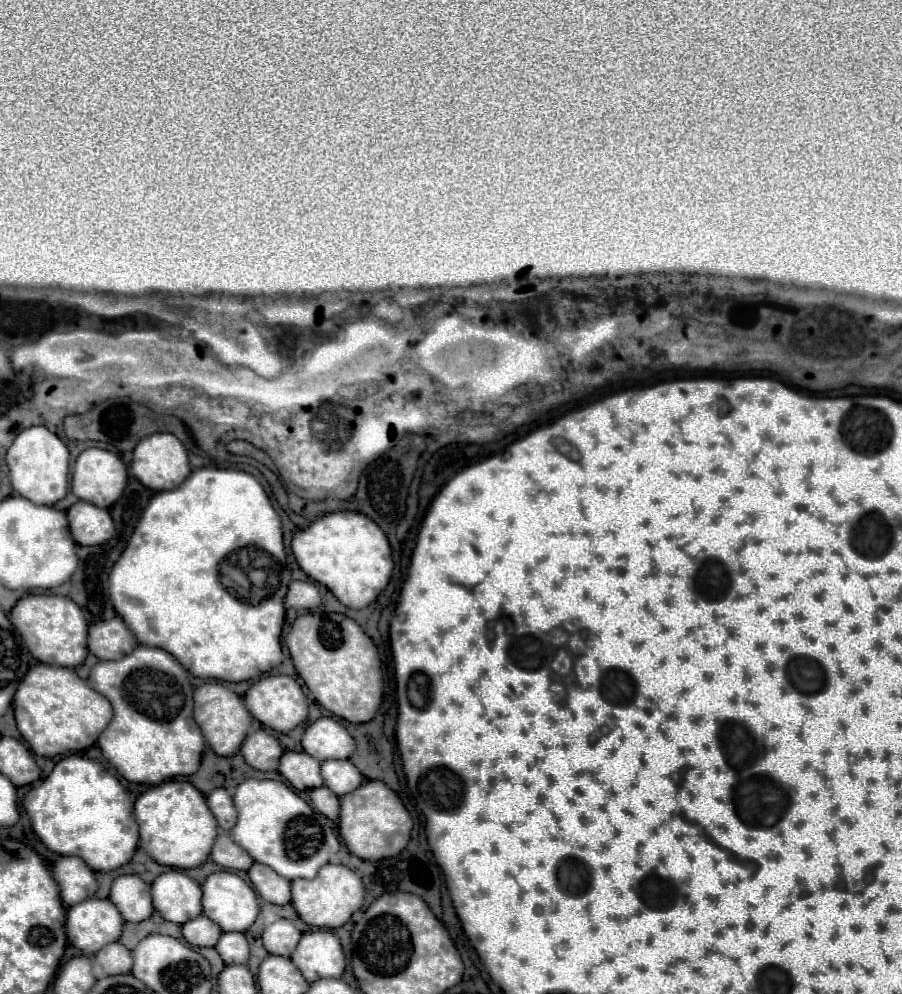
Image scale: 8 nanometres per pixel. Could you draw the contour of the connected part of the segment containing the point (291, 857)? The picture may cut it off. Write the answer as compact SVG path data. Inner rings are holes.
M246 779L234 793L234 805L238 809L238 823L230 831L232 839L246 849L254 861L272 867L288 881L316 877L318 869L326 865L340 847L336 823L330 823L328 817L316 813L286 783Z

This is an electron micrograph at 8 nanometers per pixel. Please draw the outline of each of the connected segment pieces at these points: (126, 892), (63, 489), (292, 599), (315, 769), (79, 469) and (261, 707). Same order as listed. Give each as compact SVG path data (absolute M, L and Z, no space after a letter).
M120 875L114 879L110 889L110 901L120 909L124 921L138 923L152 915L150 885L138 875Z
M28 427L12 443L6 453L6 463L10 469L10 481L18 495L30 499L36 505L54 505L64 499L68 493L68 465L70 453L68 447L60 441L58 435L46 427Z
M292 581L284 603L294 609L314 609L320 605L318 587L308 581Z
M286 751L280 759L278 773L298 791L310 791L324 783L320 775L320 763L304 751Z
M84 449L74 463L72 491L96 507L112 507L128 483L126 465L104 449Z
M268 675L262 677L258 683L254 683L248 693L244 695L244 703L246 709L266 727L274 729L274 731L290 731L298 725L302 725L308 717L308 705L306 705L306 697L302 687L296 683L296 679L288 677L288 675Z

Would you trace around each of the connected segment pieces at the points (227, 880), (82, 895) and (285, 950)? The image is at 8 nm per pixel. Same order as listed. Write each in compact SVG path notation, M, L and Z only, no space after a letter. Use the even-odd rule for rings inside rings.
M218 871L208 875L208 879L202 885L204 891L204 915L220 925L222 931L246 931L258 917L258 899L254 889L236 873L232 871Z
M60 857L52 867L52 875L60 885L60 897L70 907L88 897L94 897L98 883L94 871L80 857Z
M278 919L276 923L272 923L264 929L262 941L264 941L264 947L270 955L290 957L300 941L300 935L302 933L292 925L292 921Z

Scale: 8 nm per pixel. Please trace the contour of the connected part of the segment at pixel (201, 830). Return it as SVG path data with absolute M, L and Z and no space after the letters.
M164 781L136 799L134 818L140 827L140 849L156 863L176 869L200 867L216 839L216 819L212 817L204 795L188 781Z

